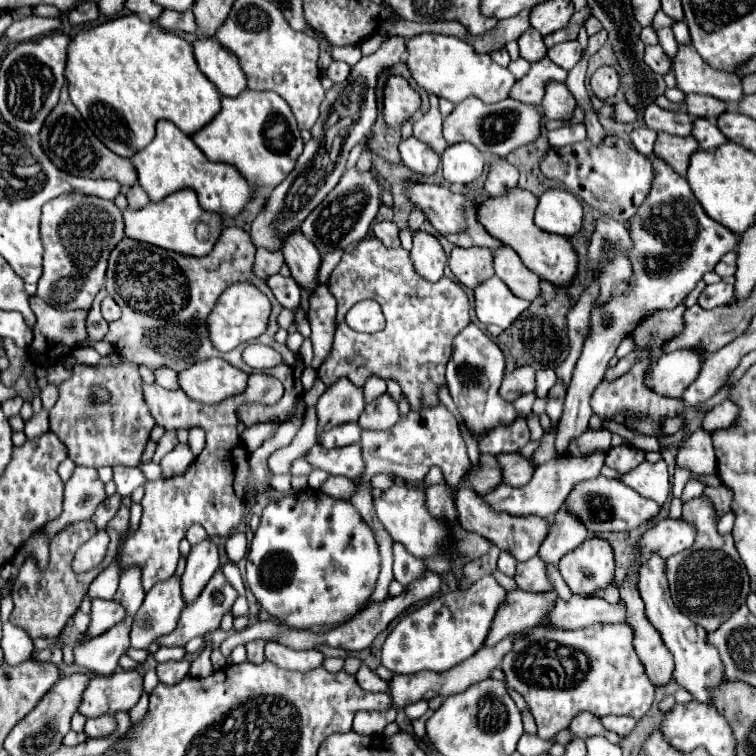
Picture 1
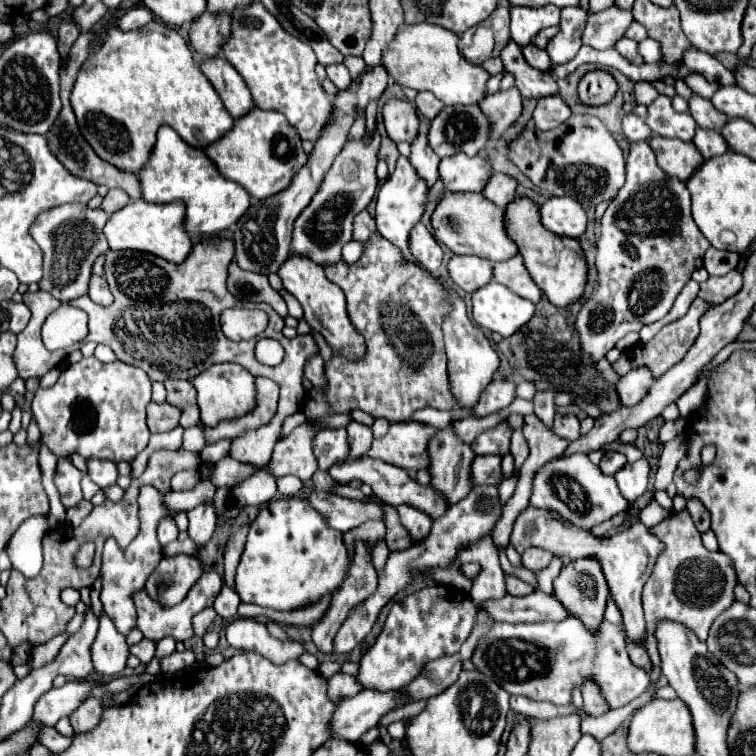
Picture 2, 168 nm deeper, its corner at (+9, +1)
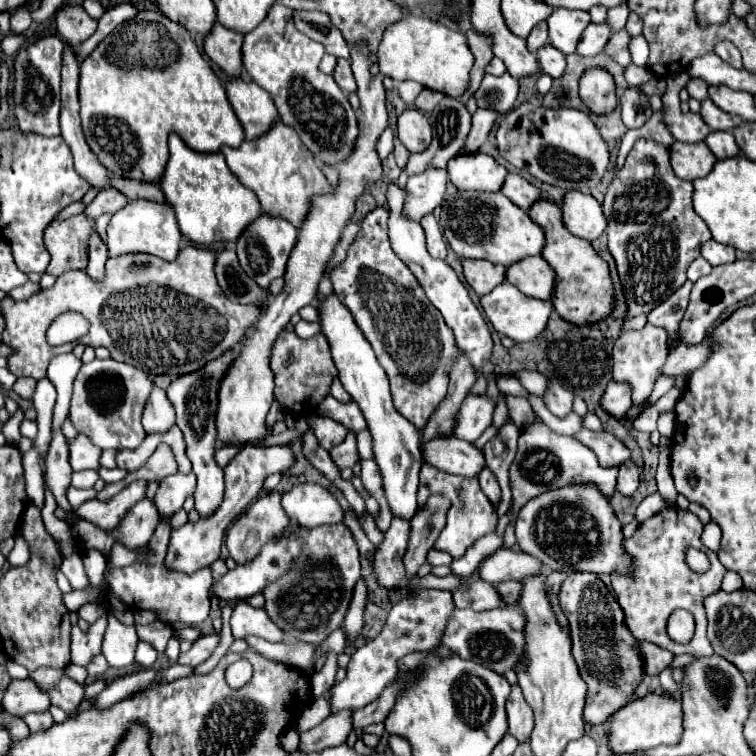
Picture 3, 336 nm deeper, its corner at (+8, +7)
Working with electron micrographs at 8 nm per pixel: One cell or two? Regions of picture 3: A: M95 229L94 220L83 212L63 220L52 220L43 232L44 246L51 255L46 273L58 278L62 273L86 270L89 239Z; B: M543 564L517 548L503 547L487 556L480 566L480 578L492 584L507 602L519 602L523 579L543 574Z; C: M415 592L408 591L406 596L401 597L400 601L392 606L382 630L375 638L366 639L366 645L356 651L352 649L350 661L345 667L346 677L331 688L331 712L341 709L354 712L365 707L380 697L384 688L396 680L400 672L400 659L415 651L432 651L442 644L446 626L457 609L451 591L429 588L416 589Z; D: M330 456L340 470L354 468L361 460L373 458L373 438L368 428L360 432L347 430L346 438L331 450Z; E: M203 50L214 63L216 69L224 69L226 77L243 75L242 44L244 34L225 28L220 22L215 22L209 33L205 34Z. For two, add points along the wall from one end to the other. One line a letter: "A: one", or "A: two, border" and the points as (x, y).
A: one
B: two, border (522, 582), (508, 579), (494, 585)
C: one
D: two, border (356, 432), (356, 444), (361, 459)
E: one

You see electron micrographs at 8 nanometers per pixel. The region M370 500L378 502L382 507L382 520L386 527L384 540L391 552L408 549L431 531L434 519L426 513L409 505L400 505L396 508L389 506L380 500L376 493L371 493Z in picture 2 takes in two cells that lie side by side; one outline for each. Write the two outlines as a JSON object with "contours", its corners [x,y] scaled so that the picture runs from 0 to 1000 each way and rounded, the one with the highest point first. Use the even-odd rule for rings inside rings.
{"contours":[[[[491,652],[489,661],[500,664],[505,671],[507,690],[511,697],[509,718],[517,730],[540,726],[548,717],[542,717],[541,706],[536,697],[532,697],[526,676],[522,671],[512,668],[499,657],[497,652]]],[[[529,668],[524,673],[532,697],[536,697],[541,706],[542,717],[554,717],[567,706],[573,694],[573,685],[563,679],[549,675],[546,671],[541,671],[541,668]]]]}

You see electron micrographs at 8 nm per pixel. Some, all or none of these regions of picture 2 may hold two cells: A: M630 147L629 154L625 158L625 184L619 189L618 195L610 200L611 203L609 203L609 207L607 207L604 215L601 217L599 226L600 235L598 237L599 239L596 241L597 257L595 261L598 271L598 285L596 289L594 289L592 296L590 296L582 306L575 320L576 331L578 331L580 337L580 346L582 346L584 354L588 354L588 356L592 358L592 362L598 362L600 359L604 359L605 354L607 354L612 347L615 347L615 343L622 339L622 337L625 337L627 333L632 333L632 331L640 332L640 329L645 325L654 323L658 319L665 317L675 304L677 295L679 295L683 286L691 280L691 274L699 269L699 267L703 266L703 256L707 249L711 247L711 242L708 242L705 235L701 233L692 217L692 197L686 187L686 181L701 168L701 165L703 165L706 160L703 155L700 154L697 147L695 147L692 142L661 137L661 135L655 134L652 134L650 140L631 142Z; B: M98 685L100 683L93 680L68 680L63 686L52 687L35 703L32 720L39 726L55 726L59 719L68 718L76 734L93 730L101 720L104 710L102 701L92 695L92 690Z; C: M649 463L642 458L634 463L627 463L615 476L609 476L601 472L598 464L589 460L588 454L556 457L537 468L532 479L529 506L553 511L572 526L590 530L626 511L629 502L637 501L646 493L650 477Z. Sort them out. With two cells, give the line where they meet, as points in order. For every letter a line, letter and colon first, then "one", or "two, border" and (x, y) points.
A: two, border (648, 140), (648, 144), (655, 154), (656, 162), (666, 172), (685, 182)
B: two, border (91, 694), (79, 705), (68, 717)
C: two, border (614, 476), (620, 494), (628, 502)

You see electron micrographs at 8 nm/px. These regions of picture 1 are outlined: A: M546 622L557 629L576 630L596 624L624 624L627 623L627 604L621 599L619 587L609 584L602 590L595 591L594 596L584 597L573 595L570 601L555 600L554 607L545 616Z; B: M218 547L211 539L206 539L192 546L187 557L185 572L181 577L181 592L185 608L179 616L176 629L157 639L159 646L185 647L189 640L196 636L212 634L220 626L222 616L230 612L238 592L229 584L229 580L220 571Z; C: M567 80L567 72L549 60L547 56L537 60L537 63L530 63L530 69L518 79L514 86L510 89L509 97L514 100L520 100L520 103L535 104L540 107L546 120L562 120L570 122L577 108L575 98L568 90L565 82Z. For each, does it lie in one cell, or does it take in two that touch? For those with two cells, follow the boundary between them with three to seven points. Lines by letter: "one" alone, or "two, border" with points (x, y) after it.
A: two, border (594, 596), (612, 603), (620, 599)
B: two, border (218, 568), (211, 575), (199, 594), (185, 605)
C: two, border (564, 83), (549, 80), (544, 85), (540, 107)

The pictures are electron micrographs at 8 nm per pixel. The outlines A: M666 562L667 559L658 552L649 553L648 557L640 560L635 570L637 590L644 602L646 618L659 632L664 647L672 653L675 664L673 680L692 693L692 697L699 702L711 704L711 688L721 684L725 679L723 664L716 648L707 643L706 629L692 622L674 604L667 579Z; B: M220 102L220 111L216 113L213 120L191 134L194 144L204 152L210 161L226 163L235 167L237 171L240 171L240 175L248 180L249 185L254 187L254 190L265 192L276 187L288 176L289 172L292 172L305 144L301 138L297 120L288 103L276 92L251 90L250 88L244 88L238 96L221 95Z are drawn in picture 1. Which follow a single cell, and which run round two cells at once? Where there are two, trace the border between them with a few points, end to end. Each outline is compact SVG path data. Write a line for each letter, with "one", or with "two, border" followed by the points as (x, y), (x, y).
A: one
B: one

